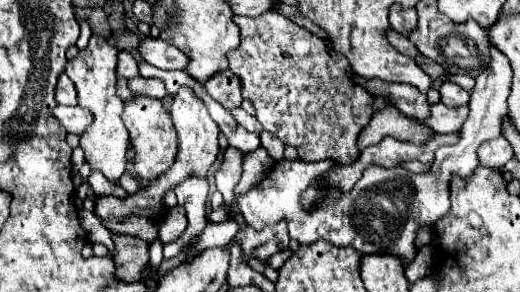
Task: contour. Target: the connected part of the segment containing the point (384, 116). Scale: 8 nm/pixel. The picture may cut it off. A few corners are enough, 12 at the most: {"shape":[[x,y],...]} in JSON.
{"shape":[[380,107],[360,133],[366,149],[384,137],[420,143],[434,135],[396,107]]}

